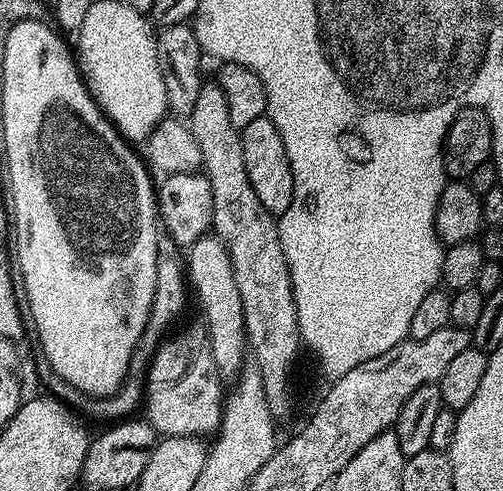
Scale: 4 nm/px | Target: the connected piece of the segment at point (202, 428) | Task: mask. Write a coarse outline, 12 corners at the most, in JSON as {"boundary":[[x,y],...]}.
{"boundary":[[190,327],[150,362],[144,418],[210,437],[224,389],[210,336]]}

